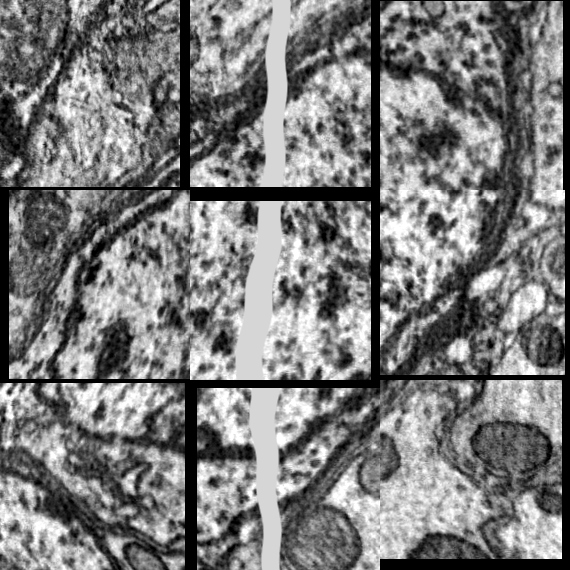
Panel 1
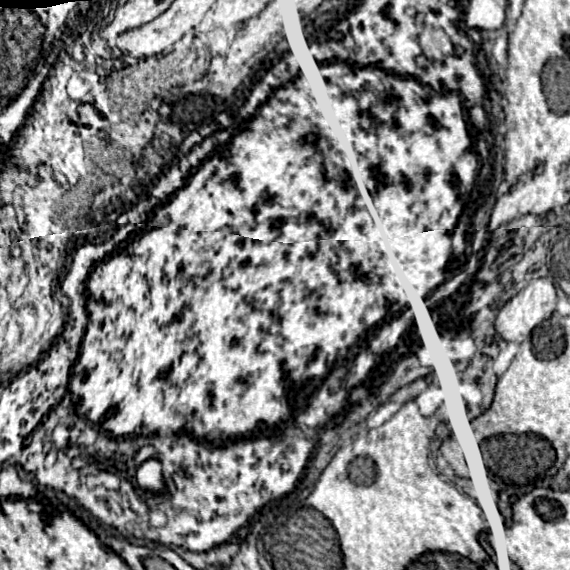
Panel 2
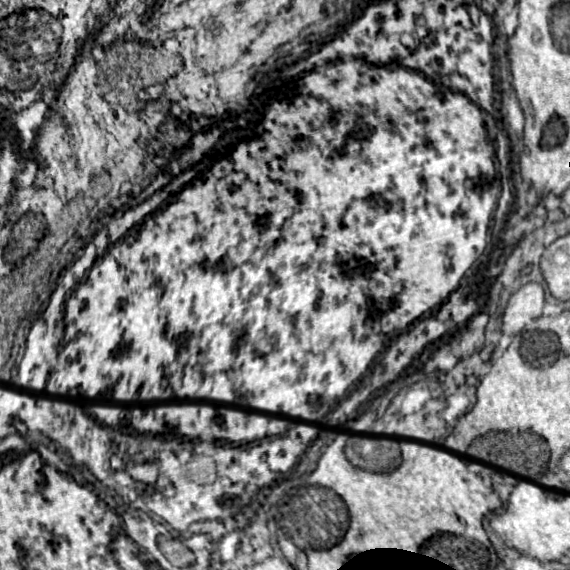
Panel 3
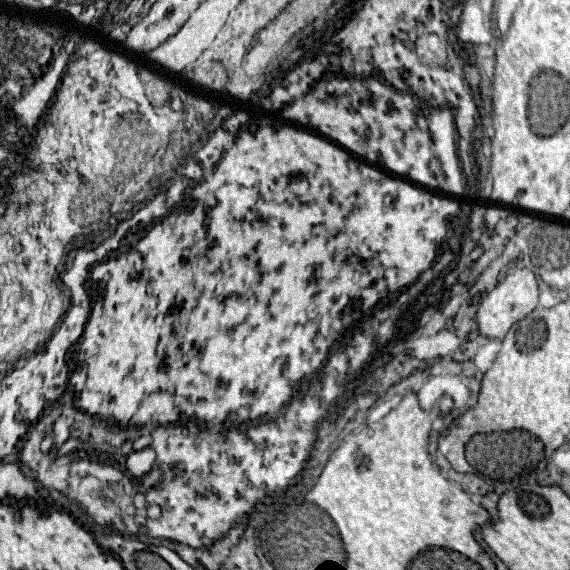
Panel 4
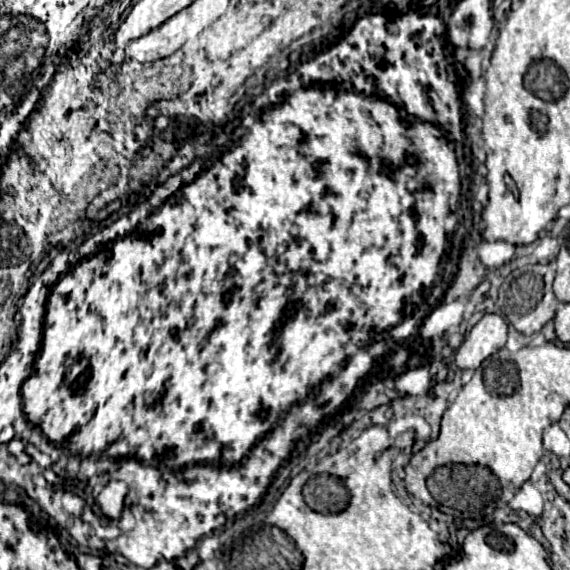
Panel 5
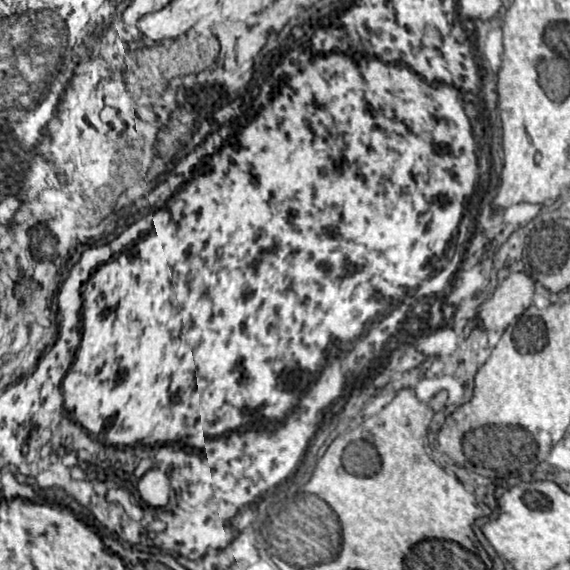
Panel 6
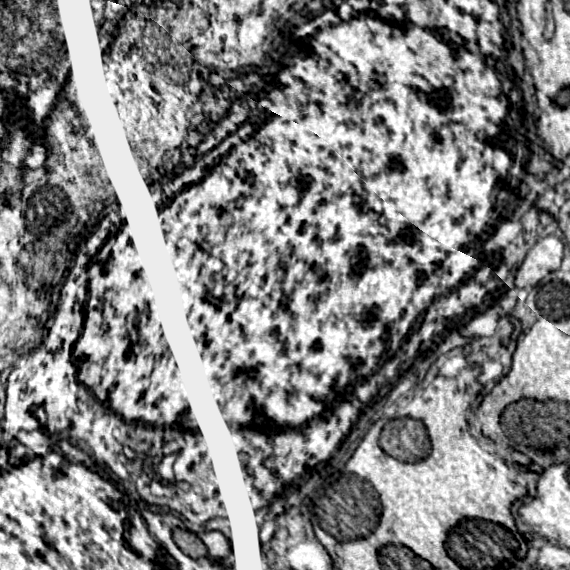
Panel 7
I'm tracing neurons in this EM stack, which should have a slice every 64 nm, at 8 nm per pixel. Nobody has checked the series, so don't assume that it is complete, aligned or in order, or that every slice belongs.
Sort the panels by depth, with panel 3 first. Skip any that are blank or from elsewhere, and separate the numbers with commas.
3, 7, 1, 5, 6, 2, 4

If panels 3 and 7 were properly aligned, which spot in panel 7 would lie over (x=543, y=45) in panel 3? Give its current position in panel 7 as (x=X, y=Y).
(x=557, y=5)

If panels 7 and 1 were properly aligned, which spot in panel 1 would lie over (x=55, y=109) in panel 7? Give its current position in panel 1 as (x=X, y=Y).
(x=41, y=113)

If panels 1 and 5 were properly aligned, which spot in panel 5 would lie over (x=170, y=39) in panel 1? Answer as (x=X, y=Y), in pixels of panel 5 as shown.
(x=156, y=67)

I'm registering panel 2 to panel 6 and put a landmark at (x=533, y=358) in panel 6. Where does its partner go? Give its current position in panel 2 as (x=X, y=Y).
(x=555, y=364)

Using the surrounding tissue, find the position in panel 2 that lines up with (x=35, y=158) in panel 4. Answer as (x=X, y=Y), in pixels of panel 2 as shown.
(x=12, y=167)

